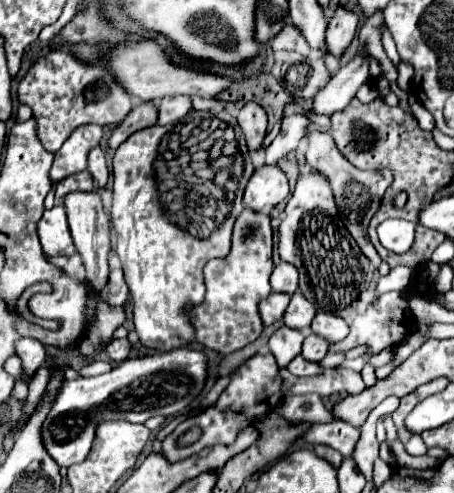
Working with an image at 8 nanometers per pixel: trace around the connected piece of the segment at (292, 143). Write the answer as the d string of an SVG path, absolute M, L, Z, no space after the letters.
M306 114L284 116L276 138L266 148L266 164L276 164L278 158L286 156L290 150L296 150L300 140L306 136L308 124L310 124L310 118Z

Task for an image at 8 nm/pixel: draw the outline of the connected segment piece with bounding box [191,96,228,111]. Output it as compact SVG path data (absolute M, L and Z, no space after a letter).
M192 96L192 110L205 110L210 111L210 108L214 108L214 106L220 106L220 108L226 108L228 104L224 104L224 102L216 102L216 100L202 100L199 96Z

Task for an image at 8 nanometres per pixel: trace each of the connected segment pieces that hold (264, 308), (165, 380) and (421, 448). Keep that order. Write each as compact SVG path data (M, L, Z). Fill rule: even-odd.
M270 292L270 296L260 302L260 316L262 316L264 326L270 326L272 322L280 320L286 306L288 306L288 302L290 302L290 294Z
M176 348L170 352L154 352L154 354L140 356L140 358L126 358L108 374L66 380L66 382L62 382L62 386L60 386L52 406L50 406L50 412L42 424L44 448L60 468L68 468L72 464L78 464L90 452L90 446L94 440L94 430L96 430L98 422L102 422L102 420L128 420L128 422L144 424L148 418L152 418L156 414L164 414L164 416L174 418L174 416L182 414L190 406L190 402L194 402L202 394L206 378L208 378L206 354L200 350L192 350L192 348Z
M416 434L416 436L412 436L412 438L408 440L408 444L406 444L406 452L412 454L412 456L422 456L422 454L428 452L428 446L426 446L424 440Z

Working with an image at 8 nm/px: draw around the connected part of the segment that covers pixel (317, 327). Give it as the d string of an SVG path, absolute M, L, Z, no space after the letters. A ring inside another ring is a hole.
M320 312L320 314L314 316L310 328L312 328L314 334L326 338L328 342L340 342L342 338L346 338L348 324L346 324L342 318L334 316L334 314L324 314L324 312Z

